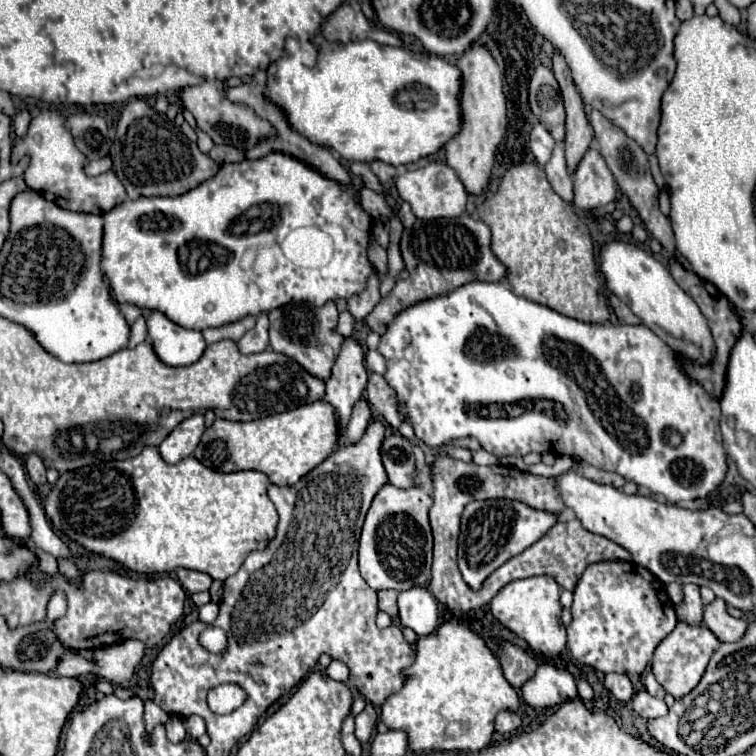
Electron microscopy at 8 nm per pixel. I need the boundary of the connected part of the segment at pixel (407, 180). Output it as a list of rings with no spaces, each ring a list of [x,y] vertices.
[[[429,163],[427,167],[405,171],[395,179],[397,193],[407,201],[419,219],[439,219],[439,217],[459,217],[465,211],[467,193],[455,171],[445,163]]]

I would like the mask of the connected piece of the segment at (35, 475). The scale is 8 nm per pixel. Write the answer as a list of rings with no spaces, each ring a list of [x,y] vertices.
[[[35,453],[27,455],[27,459],[25,459],[25,469],[27,469],[27,475],[31,477],[31,481],[33,481],[35,485],[43,485],[43,483],[47,481],[47,479],[45,479],[47,469],[45,469],[45,465],[43,465],[43,461],[41,461],[39,455],[35,455]]]

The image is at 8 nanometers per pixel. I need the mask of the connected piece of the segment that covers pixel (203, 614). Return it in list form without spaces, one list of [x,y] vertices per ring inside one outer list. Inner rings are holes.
[[[207,603],[207,605],[199,607],[199,619],[203,623],[213,623],[215,617],[217,617],[217,613],[219,613],[219,605],[217,603]]]

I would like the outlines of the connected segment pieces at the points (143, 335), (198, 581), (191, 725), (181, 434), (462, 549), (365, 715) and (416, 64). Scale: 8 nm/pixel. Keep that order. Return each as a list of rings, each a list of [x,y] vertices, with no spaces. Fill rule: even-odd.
[[[139,317],[133,325],[131,325],[131,335],[129,335],[129,347],[135,347],[139,343],[143,343],[147,339],[147,325],[145,325],[145,317]]]
[[[177,569],[177,579],[183,585],[185,591],[189,593],[199,593],[199,591],[209,591],[211,587],[211,577],[201,571],[189,571],[189,569]]]
[[[197,715],[187,717],[185,727],[187,727],[187,735],[193,737],[193,739],[197,739],[197,737],[201,737],[205,733],[205,721],[201,717],[197,717]]]
[[[201,413],[191,415],[183,423],[179,423],[173,433],[159,445],[159,453],[167,463],[179,463],[183,457],[189,457],[193,449],[199,445],[201,435],[205,431],[205,417]]]
[[[489,499],[473,501],[465,507],[461,519],[461,537],[459,537],[459,569],[465,583],[475,591],[481,589],[483,581],[499,569],[505,561],[519,555],[535,541],[539,541],[553,525],[557,515],[531,509],[519,501],[507,499]]]
[[[365,707],[357,715],[357,719],[355,719],[355,735],[357,735],[357,739],[361,743],[367,743],[369,741],[375,723],[377,723],[377,711],[375,711],[375,707]]]
[[[321,33],[311,39],[311,43],[317,47],[317,63],[313,67],[305,67],[299,59],[299,51],[303,51],[303,43],[287,37],[285,41],[285,55],[273,61],[267,67],[267,101],[275,101],[283,113],[287,113],[287,121],[291,121],[291,129],[299,129],[303,137],[307,137],[311,143],[331,147],[335,149],[345,161],[361,161],[361,163],[371,163],[371,161],[383,161],[393,167],[401,167],[413,161],[419,161],[421,157],[437,153],[459,129],[461,129],[461,111],[459,111],[459,97],[461,97],[461,73],[455,65],[443,61],[437,55],[429,53],[419,53],[413,55],[411,51],[405,51],[401,47],[391,47],[391,45],[379,45],[375,41],[349,41],[349,43],[335,43],[327,41]]]

